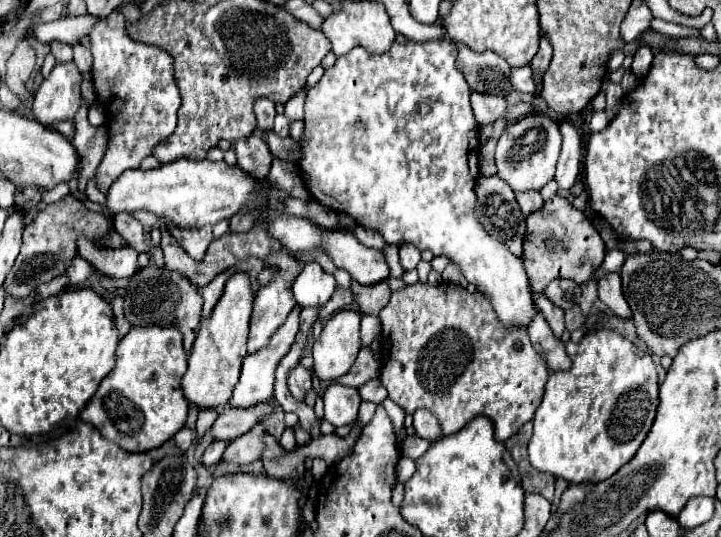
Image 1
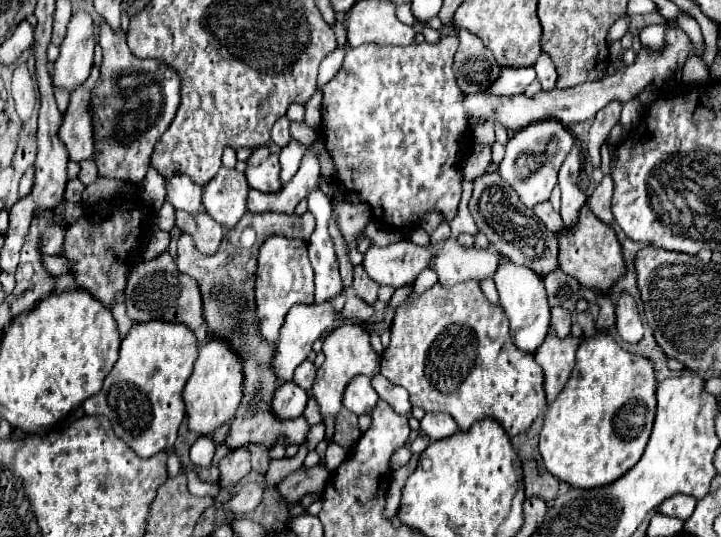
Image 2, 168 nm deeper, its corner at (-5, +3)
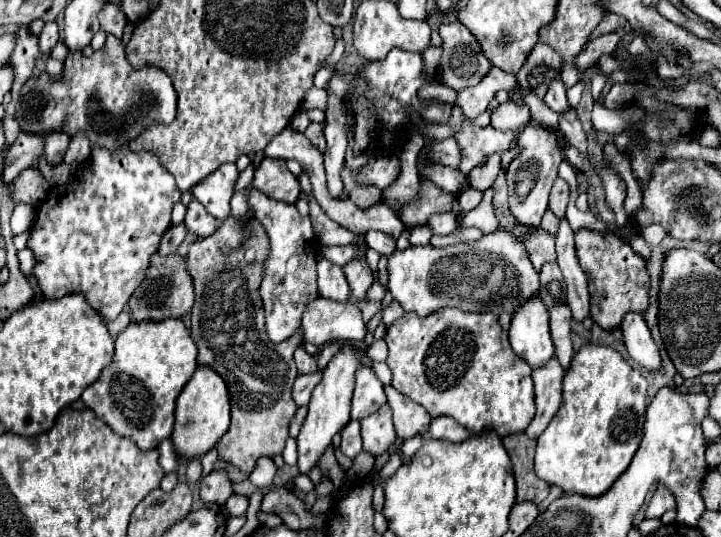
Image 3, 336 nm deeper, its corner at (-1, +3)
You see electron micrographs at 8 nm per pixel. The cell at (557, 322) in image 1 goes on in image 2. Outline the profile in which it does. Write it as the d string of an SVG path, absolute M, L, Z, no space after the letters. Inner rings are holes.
M551 307L551 331L563 339L571 333L571 311L563 307Z

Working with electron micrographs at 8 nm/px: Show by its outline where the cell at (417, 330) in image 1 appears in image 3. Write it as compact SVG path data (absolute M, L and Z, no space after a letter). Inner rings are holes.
M443 307L427 317L421 317L409 311L401 321L387 329L385 341L389 345L387 365L393 375L391 385L399 393L425 407L431 417L449 415L473 435L481 433L483 429L493 429L499 437L505 437L511 433L521 433L529 427L535 415L535 395L531 381L533 369L525 359L511 351L507 331L503 331L499 319L493 313L465 313L461 309Z

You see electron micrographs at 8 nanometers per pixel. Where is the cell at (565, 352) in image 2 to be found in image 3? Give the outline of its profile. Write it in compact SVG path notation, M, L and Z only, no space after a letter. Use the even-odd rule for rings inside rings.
M553 355L547 363L535 367L533 371L533 383L535 383L535 403L537 413L527 427L527 435L531 439L537 439L539 433L543 433L549 425L549 419L555 415L555 411L561 405L561 383L565 377L565 369L559 365L557 357Z

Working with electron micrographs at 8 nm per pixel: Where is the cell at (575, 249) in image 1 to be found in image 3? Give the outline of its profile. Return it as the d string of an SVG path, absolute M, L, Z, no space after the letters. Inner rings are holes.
M591 229L577 231L577 259L585 271L591 287L591 319L611 331L619 327L627 311L643 313L647 309L647 269L641 255L637 255L621 237Z

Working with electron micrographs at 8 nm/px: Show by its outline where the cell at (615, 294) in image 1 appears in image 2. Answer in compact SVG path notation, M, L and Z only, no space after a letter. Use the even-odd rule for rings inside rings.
M623 293L617 301L617 331L623 341L635 345L643 339L643 323L637 311L637 305L629 293Z

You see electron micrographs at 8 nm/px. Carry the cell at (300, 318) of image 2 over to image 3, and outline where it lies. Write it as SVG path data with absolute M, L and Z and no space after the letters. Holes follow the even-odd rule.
M317 297L305 309L299 329L303 345L313 343L317 347L331 341L361 341L367 333L361 311L353 301L331 301L323 297Z

